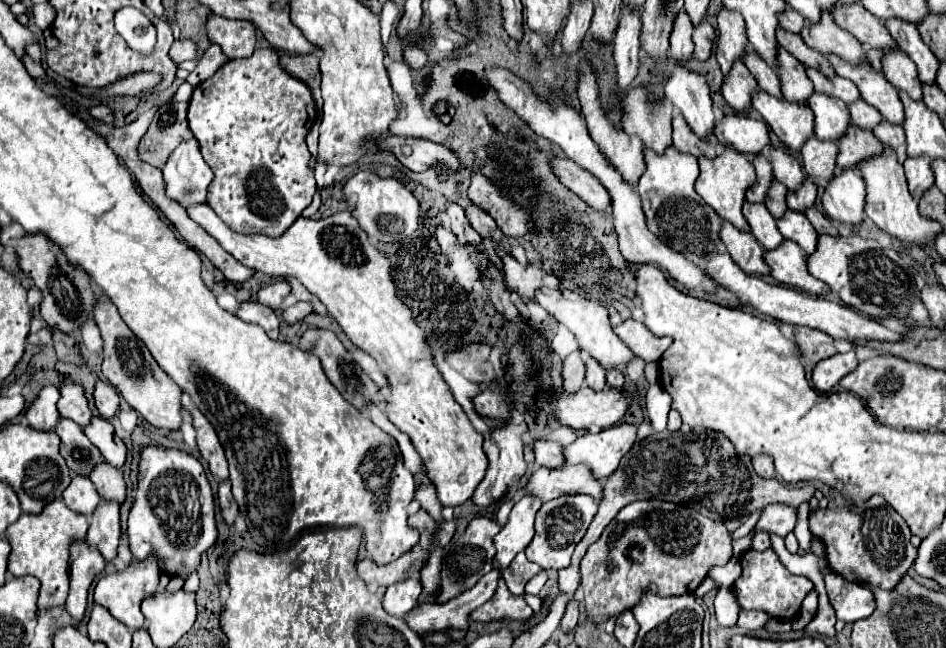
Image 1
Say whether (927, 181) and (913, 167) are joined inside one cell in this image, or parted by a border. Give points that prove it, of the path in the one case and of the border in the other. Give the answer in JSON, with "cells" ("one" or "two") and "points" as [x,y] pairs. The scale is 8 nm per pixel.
{"cells":"one","points":[[916,180]]}

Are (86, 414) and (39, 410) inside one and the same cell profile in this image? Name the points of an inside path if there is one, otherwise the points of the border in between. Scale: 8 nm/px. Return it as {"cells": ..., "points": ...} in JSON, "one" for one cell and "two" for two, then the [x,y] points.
{"cells":"two","points":[[59,388],[59,401],[57,404],[57,408],[60,412],[61,418]]}

